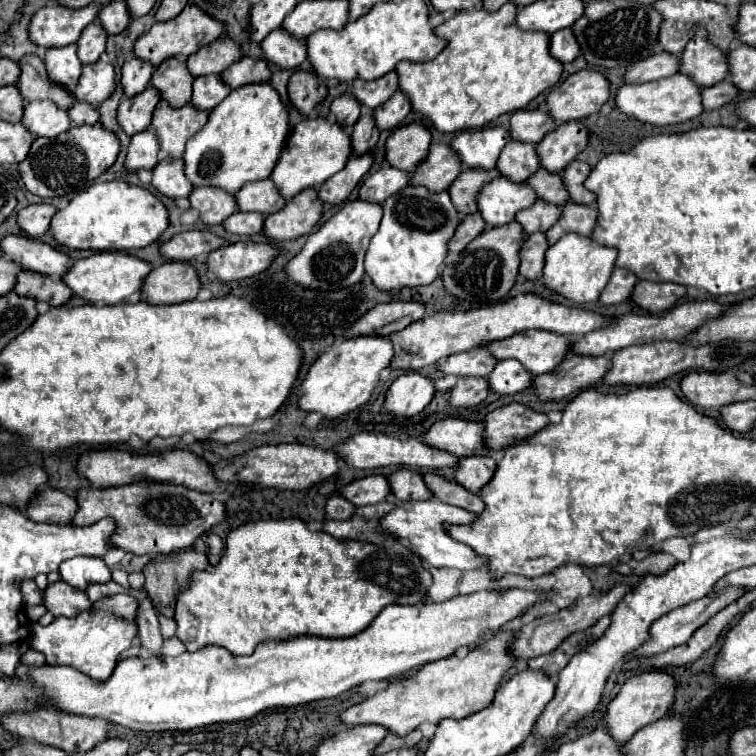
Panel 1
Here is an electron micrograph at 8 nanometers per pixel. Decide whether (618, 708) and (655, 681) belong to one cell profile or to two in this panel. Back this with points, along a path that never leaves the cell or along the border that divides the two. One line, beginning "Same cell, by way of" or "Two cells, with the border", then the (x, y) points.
Same cell, by way of (618, 706)

